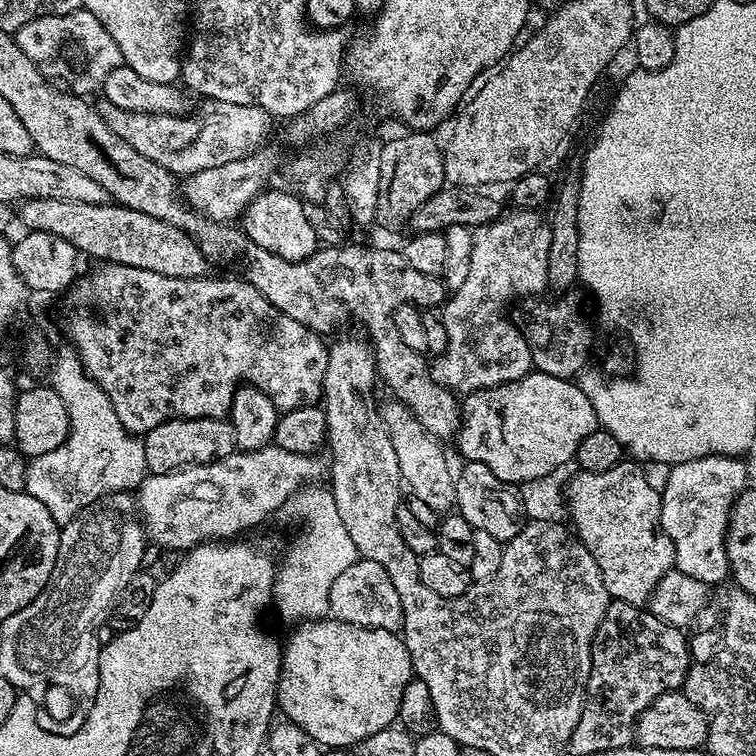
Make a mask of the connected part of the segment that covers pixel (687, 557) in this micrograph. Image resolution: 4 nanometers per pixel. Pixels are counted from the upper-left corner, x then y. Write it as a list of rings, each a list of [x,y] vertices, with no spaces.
[[[703,456],[671,465],[669,481],[660,492],[660,521],[674,546],[674,567],[709,586],[723,585],[730,576],[724,539],[732,504],[750,484],[744,462],[734,456]]]

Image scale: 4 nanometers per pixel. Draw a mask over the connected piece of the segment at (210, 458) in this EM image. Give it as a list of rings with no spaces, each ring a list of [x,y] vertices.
[[[228,418],[164,420],[158,426],[154,426],[154,430],[143,433],[142,439],[146,450],[146,466],[153,476],[176,472],[180,468],[189,468],[195,464],[209,464],[237,451],[234,426]]]

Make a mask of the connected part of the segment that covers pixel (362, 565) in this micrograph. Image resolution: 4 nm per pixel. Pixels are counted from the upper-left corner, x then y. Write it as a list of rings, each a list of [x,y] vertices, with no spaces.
[[[363,558],[356,560],[354,566],[349,566],[336,579],[334,586],[330,586],[328,616],[347,624],[363,628],[381,628],[387,632],[399,633],[404,627],[402,598],[398,598],[398,590],[394,590],[390,574],[378,562],[370,562]]]

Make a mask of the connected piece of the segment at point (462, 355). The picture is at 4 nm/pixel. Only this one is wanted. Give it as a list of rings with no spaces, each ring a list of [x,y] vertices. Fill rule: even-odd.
[[[512,210],[507,214],[503,214],[498,217],[496,221],[492,221],[489,224],[477,227],[472,234],[472,253],[470,254],[470,271],[466,274],[466,282],[462,282],[462,286],[459,290],[451,293],[447,297],[446,303],[442,308],[443,326],[444,332],[448,335],[448,345],[444,347],[444,351],[439,353],[431,361],[430,371],[432,377],[441,384],[443,388],[448,389],[452,394],[467,394],[469,392],[476,392],[479,388],[493,388],[499,384],[505,384],[506,382],[514,382],[515,380],[521,380],[523,376],[527,376],[529,372],[533,371],[532,355],[530,354],[530,348],[528,346],[528,340],[524,337],[523,331],[519,327],[515,328],[510,321],[507,320],[504,315],[508,312],[508,307],[515,302],[519,296],[523,298],[536,298],[541,295],[540,291],[545,291],[548,288],[548,275],[546,274],[546,262],[550,258],[550,224],[547,219],[544,220],[536,213],[536,210]]]

